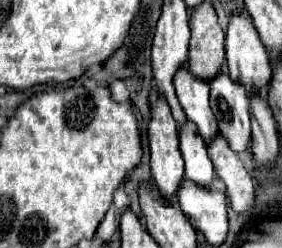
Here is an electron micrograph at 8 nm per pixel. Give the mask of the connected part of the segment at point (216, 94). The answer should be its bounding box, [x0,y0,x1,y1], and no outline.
[211,70,251,152]

